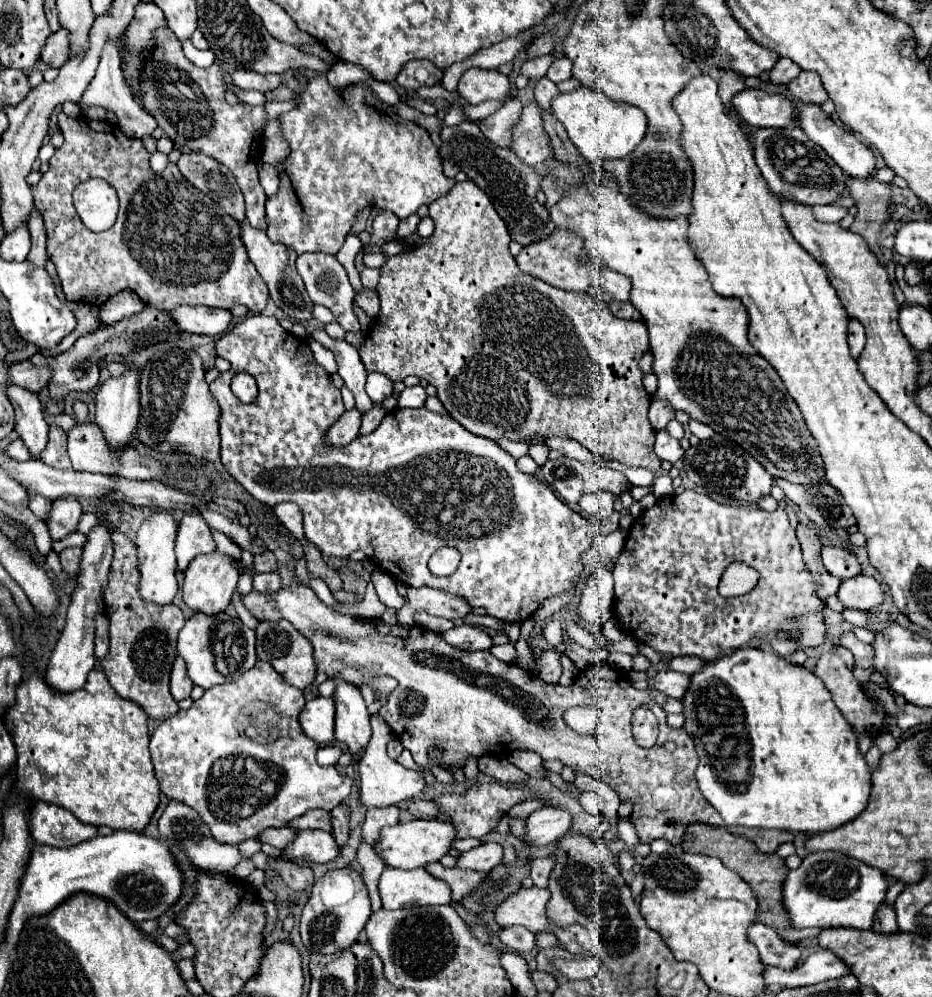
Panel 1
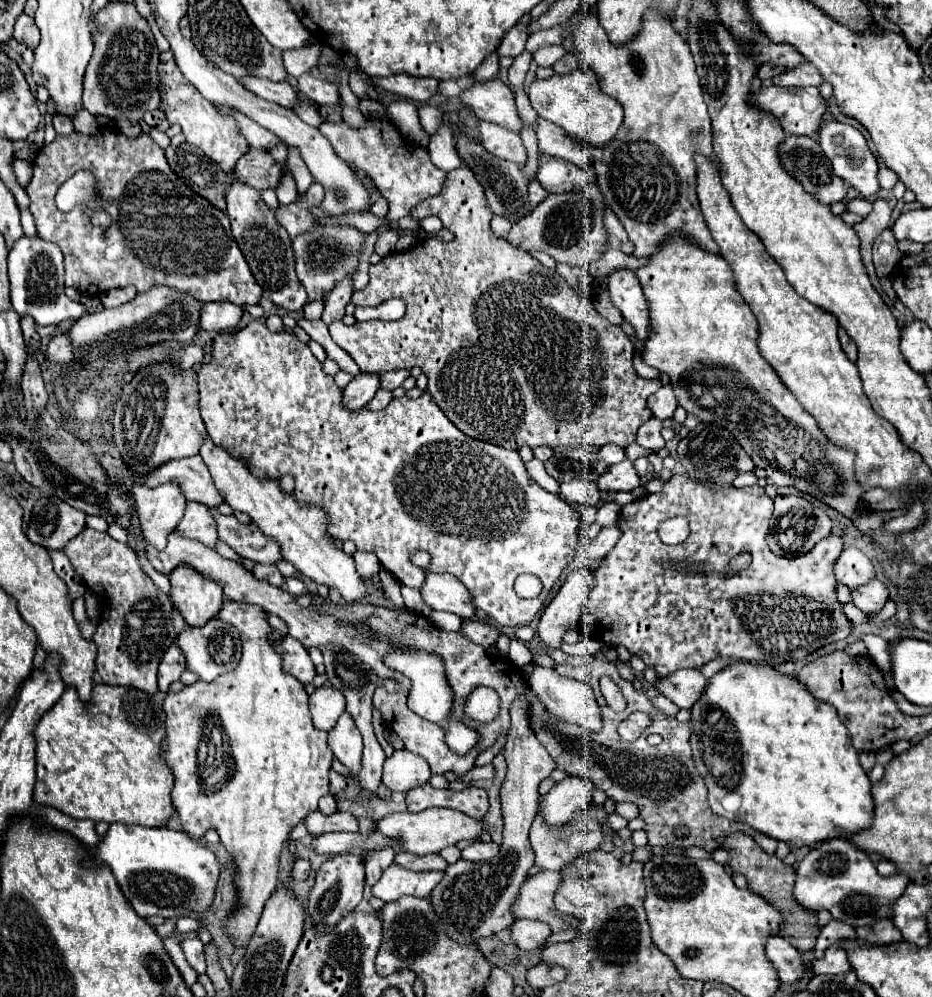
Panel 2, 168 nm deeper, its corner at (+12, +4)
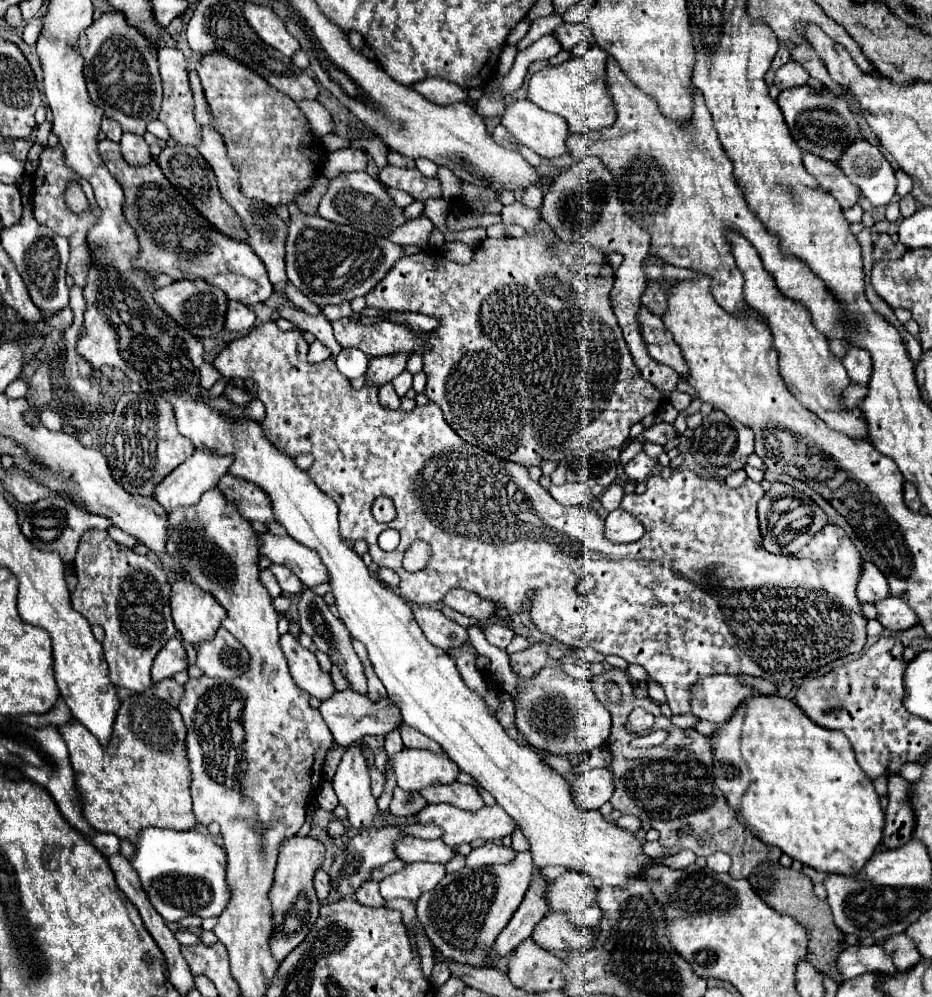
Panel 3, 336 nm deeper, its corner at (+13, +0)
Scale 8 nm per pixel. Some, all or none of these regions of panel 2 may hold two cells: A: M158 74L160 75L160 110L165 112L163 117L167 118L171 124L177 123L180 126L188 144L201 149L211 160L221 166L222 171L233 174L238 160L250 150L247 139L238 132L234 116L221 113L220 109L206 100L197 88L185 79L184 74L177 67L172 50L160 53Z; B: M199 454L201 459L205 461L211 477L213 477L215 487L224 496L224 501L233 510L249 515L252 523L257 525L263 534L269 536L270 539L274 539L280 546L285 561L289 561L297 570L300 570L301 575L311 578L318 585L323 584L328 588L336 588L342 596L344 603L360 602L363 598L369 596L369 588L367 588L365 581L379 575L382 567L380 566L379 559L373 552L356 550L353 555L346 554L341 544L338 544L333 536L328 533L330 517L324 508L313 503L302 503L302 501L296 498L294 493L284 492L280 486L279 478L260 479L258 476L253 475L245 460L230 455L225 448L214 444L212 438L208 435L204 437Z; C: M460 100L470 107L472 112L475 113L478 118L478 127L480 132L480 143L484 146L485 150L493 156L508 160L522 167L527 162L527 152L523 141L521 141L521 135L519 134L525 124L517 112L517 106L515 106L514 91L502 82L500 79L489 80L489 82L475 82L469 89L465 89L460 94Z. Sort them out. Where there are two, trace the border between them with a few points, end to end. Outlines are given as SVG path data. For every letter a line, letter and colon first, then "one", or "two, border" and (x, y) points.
A: one
B: two, border (352, 555), (356, 570), (366, 580)
C: two, border (479, 121), (492, 121), (518, 133)

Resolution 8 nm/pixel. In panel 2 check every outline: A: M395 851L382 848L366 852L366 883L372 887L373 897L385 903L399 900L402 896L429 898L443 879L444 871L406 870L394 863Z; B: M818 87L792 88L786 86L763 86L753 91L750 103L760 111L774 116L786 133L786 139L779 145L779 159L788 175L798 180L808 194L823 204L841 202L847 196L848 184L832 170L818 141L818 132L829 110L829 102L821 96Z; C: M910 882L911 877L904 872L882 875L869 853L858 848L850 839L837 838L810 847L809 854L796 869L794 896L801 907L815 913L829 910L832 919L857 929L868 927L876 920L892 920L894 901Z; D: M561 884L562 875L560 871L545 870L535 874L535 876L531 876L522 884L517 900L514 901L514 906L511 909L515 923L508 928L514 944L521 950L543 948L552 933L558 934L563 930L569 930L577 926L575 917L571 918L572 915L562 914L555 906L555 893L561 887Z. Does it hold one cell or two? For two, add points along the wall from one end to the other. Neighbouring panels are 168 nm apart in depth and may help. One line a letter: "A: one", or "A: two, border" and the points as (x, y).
A: two, border (394, 863), (391, 863), (381, 873), (380, 878), (371, 886)
B: two, border (786, 135), (806, 135), (817, 140)
C: one
D: two, border (515, 919), (538, 919), (546, 923), (552, 932)

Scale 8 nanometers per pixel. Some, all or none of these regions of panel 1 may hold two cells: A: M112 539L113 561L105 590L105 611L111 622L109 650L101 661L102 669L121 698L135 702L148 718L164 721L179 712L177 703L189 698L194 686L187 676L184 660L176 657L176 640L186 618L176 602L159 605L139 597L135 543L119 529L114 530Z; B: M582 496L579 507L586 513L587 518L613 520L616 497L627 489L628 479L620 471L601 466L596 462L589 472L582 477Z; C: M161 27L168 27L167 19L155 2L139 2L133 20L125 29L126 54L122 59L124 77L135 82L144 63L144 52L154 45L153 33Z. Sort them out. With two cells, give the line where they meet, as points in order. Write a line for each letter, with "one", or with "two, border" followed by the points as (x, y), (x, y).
A: two, border (176, 657), (172, 662), (169, 673), (169, 690), (177, 702)
B: two, border (582, 495), (608, 490), (616, 496)
C: one

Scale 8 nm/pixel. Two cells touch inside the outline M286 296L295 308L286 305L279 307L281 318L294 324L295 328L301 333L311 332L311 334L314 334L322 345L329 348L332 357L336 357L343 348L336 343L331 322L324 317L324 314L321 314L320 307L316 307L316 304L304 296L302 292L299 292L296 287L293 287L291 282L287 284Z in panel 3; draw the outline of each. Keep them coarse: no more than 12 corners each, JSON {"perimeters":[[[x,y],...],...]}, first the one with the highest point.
{"perimeters":[[[287,284],[287,299],[309,315],[321,313],[308,297]],[[279,307],[281,318],[301,333],[311,332],[333,358],[343,349],[336,343],[324,314]]]}

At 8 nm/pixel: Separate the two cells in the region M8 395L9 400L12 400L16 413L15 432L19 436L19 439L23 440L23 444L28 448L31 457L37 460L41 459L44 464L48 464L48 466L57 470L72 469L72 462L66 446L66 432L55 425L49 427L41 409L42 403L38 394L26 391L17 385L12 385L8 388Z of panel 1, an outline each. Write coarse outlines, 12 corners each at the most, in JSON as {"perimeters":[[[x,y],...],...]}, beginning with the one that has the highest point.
{"perimeters":[[[12,385],[15,432],[40,460],[49,440],[38,394]],[[51,425],[40,459],[57,470],[72,469],[66,432]]]}

